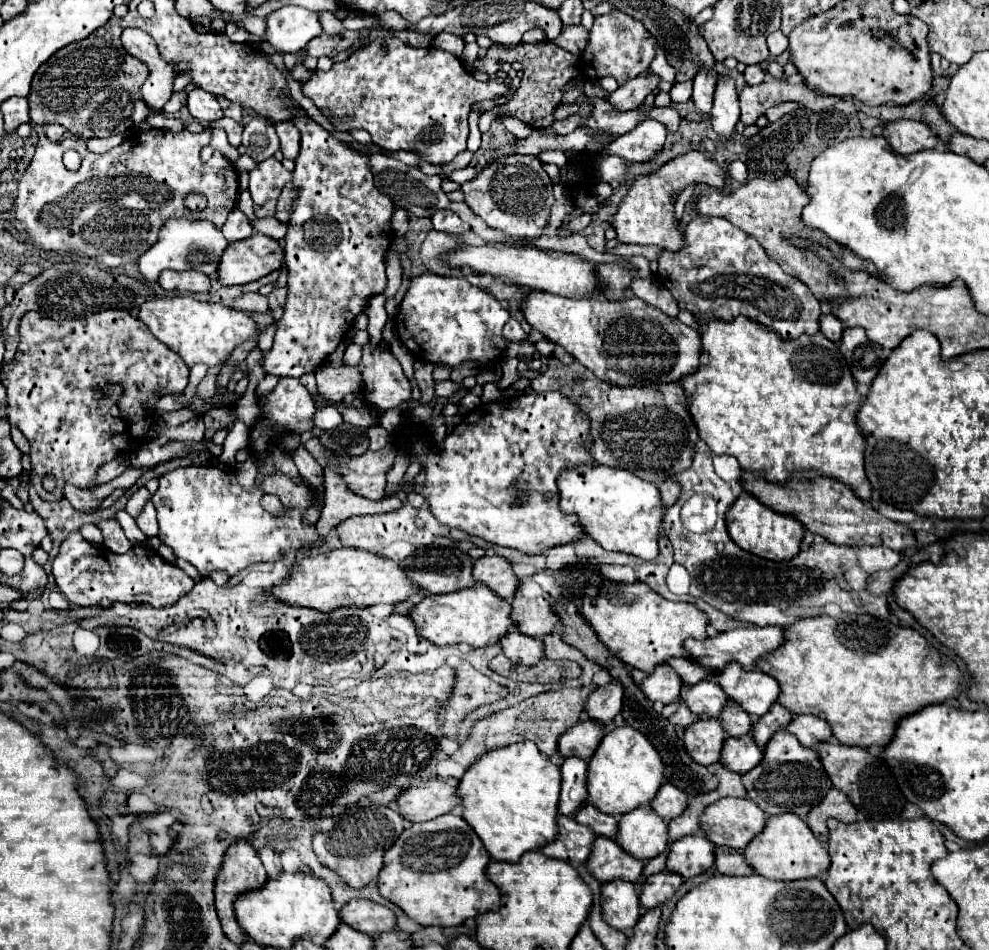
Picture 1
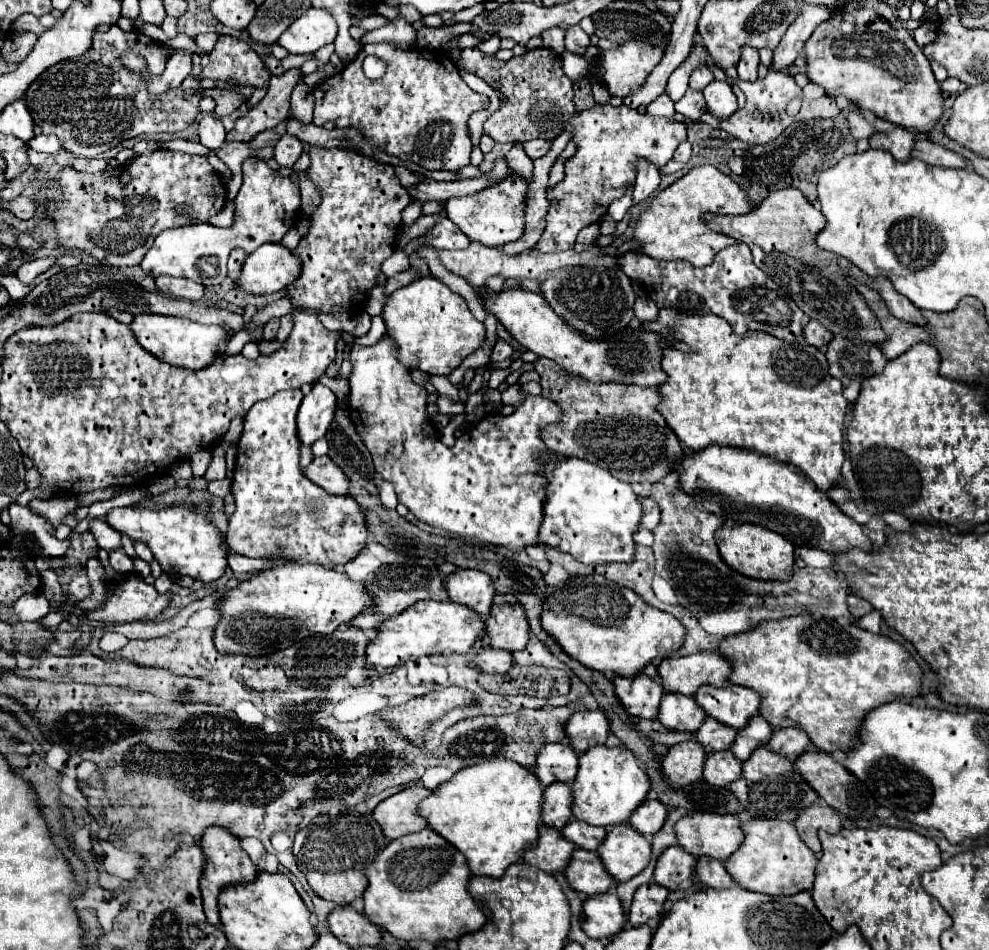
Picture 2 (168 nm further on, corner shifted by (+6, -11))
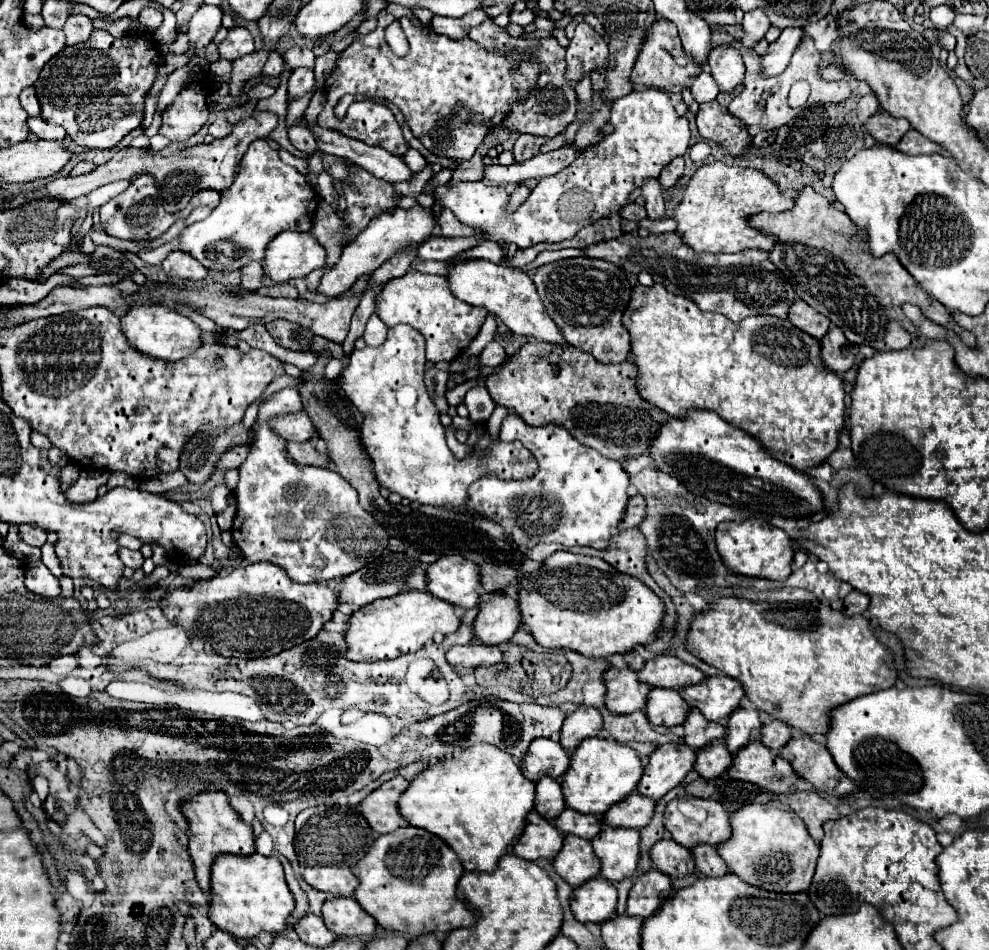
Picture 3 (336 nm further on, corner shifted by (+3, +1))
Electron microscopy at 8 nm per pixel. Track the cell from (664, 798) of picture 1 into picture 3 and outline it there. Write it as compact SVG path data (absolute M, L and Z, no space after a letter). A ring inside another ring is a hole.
M632 792L620 804L614 804L602 818L612 828L644 828L654 814L654 800Z

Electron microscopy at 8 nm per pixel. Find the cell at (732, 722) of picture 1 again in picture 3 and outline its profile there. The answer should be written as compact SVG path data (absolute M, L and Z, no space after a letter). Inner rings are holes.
M690 708L684 724L684 742L694 748L694 750L700 750L704 748L706 744L710 744L712 740L718 740L718 738L724 738L726 734L726 728L718 722L708 722L700 712L698 708Z

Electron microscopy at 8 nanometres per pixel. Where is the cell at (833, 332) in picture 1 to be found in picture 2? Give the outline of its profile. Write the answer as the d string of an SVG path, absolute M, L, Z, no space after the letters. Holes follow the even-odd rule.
M809 320L809 324L803 330L803 338L807 344L811 344L815 348L823 348L831 342L833 334L825 326L821 326L817 320Z

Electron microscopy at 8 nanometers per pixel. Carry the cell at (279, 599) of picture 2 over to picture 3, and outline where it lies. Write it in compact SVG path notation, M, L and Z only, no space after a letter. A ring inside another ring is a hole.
M270 562L248 564L224 576L198 580L194 586L168 590L160 600L164 616L182 626L190 640L200 638L202 632L216 654L246 660L274 656L314 638L336 606L338 596L326 584L296 584Z

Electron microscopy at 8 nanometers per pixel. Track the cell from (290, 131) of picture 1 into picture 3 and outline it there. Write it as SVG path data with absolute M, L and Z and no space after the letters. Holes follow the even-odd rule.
M292 126L288 130L288 138L292 142L292 146L304 154L314 154L318 148L316 148L316 140L314 140L314 134L308 130L308 128L302 128L302 126Z

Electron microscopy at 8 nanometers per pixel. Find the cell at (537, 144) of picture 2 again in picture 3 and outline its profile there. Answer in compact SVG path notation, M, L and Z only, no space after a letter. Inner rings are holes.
M520 134L520 138L514 144L514 160L516 162L526 162L530 158L534 158L536 154L540 154L540 146L546 142L546 138L538 138L538 136L528 136L528 134Z

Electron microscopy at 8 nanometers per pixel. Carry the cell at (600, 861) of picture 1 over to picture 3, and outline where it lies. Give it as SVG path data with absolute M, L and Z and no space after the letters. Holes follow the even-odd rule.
M572 834L564 838L564 846L556 854L552 866L558 876L564 878L572 888L592 880L600 872L600 860L596 858L592 844Z

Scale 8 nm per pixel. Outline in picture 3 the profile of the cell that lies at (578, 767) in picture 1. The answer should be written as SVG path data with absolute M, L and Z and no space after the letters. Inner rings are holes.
M540 778L536 782L536 798L534 798L534 810L544 816L546 820L554 820L562 810L566 808L562 798L560 782L554 778Z

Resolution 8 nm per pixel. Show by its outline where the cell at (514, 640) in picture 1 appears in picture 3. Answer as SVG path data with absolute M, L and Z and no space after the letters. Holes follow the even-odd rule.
M466 644L466 646L452 646L446 652L446 662L454 668L478 668L478 666L492 666L502 660L502 652L498 646L484 646L484 644Z

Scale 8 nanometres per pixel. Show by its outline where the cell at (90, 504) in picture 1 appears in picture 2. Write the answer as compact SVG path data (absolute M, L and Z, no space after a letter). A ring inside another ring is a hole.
M91 518L89 520L89 532L95 536L99 548L105 548L107 552L121 548L119 532L113 530L103 518Z

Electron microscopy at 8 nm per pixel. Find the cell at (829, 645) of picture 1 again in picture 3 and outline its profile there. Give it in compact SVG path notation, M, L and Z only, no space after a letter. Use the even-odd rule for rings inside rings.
M718 598L714 602L710 602L710 608L706 612L698 612L694 616L694 620L690 622L690 628L688 628L688 636L686 636L686 648L688 652L700 656L700 660L704 660L706 664L718 668L720 672L724 672L726 676L738 680L746 690L746 696L748 700L762 712L786 722L788 726L792 728L798 728L802 730L804 734L826 734L828 732L828 722L830 722L830 710L840 706L840 704L846 704L858 696L864 696L864 694L872 694L872 692L878 692L878 690L884 690L884 688L890 688L894 686L896 682L896 668L894 668L894 662L892 662L892 656L890 652L876 640L874 632L870 630L870 624L864 616L846 616L844 612L836 612L832 610L830 606L824 606L820 602L800 602L798 606L792 606L792 604L768 604L768 602L752 602L752 600L744 600L744 598Z

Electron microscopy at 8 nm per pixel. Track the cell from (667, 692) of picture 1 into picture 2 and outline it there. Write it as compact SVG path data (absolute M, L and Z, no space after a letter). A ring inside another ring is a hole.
M637 674L635 678L613 678L615 694L629 716L655 720L659 716L659 702L665 694L659 682L651 680L645 674Z

